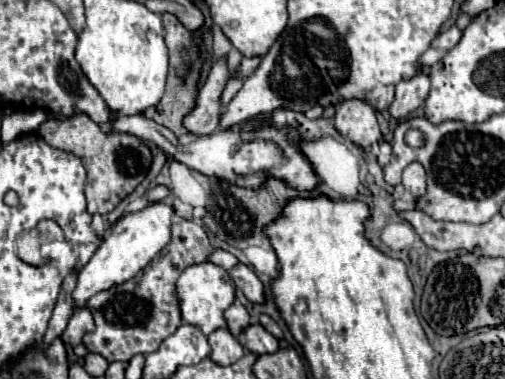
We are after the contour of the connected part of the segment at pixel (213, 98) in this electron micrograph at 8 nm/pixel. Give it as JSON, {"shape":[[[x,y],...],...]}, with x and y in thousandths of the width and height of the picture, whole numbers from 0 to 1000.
{"shape":[[[440,148],[424,158],[416,195],[408,206],[408,222],[396,237],[388,285],[364,311],[364,332],[384,354],[420,354],[436,332],[440,306],[440,274],[436,253],[448,232],[448,216],[459,206],[459,185],[451,174],[451,153]]]}

